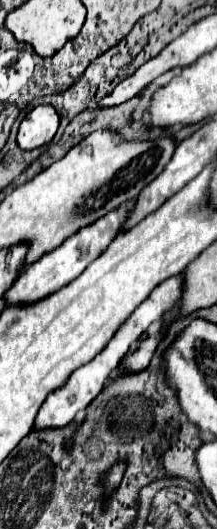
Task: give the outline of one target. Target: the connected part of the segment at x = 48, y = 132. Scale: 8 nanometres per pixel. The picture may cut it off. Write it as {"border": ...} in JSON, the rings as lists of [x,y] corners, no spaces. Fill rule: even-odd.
{"border":[[[36,105],[20,123],[18,145],[20,149],[36,149],[52,141],[58,131],[60,117],[52,105]]]}

